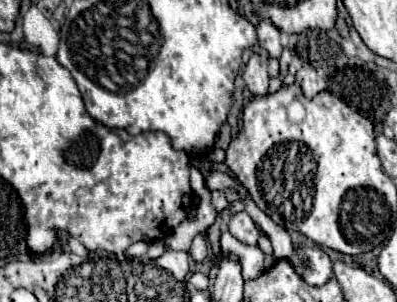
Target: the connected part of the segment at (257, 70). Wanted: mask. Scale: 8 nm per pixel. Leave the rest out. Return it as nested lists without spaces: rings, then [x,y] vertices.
[[[251,55],[249,63],[245,65],[243,79],[245,79],[247,89],[249,89],[253,95],[259,95],[259,97],[267,95],[269,75],[267,75],[267,69],[265,69],[265,65],[261,63],[261,57],[259,57],[259,55]]]

